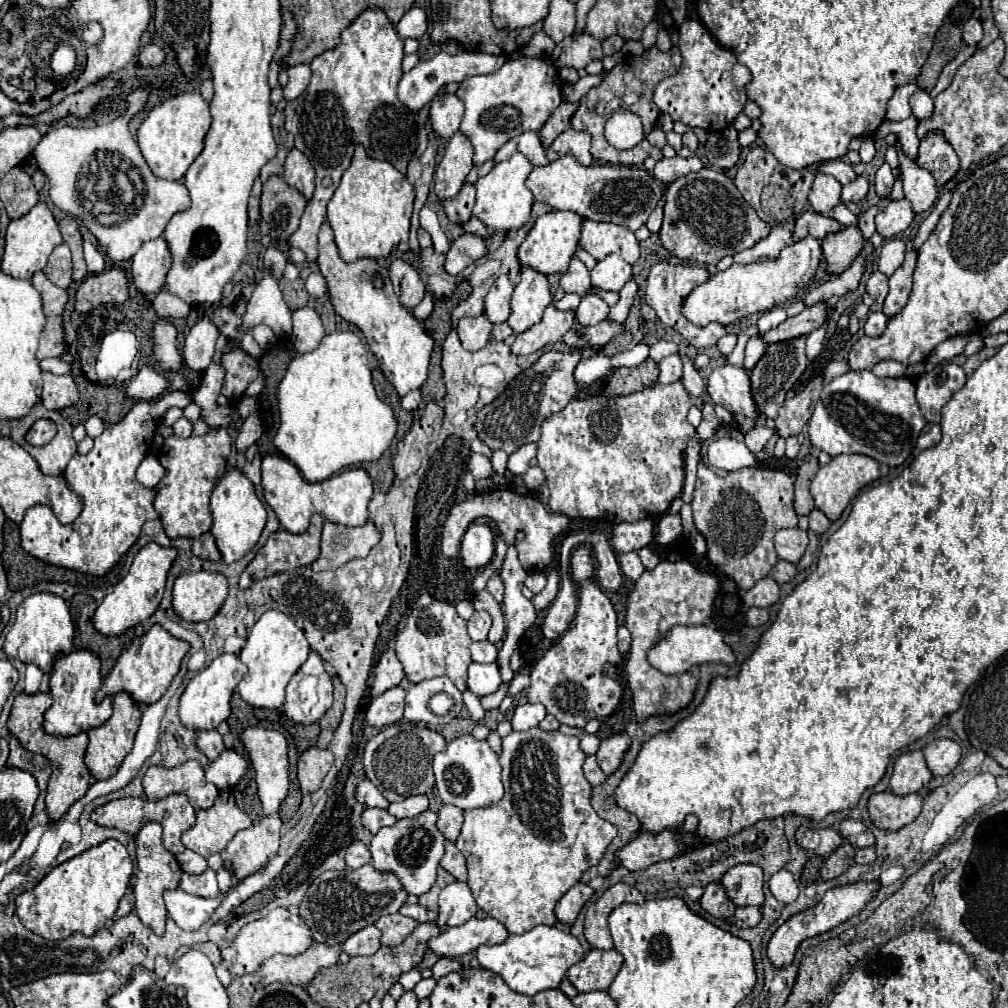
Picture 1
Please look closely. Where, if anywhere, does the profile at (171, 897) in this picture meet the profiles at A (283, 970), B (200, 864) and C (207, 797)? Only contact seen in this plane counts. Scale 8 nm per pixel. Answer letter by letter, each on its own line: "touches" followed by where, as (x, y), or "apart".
A: apart
B: apart
C: apart

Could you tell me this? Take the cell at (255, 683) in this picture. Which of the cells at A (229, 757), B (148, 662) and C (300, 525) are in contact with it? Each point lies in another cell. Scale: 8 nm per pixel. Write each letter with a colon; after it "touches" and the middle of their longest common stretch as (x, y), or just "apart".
A: apart
B: apart
C: apart

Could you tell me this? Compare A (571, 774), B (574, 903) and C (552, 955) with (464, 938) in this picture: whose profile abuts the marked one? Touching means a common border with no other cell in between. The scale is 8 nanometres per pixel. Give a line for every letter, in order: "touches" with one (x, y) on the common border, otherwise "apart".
A: touches (500, 923)
B: apart
C: touches (494, 944)

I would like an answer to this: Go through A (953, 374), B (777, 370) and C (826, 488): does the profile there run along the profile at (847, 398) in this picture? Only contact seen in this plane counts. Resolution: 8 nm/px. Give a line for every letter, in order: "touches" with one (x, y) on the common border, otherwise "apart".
A: touches (918, 402)
B: apart
C: touches (864, 455)

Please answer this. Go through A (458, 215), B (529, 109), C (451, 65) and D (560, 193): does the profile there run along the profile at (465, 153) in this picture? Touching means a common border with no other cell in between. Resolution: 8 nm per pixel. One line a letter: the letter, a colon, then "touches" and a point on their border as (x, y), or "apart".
A: touches (456, 194)
B: touches (470, 145)
C: apart
D: apart

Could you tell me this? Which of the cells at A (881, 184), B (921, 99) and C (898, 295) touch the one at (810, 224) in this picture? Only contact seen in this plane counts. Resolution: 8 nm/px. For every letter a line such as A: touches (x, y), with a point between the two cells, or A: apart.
A: apart
B: apart
C: apart

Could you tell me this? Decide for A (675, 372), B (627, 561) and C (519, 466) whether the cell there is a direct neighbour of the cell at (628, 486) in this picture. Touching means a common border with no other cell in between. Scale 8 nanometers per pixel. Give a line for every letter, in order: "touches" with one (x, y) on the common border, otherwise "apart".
A: touches (668, 383)
B: apart
C: touches (536, 450)

